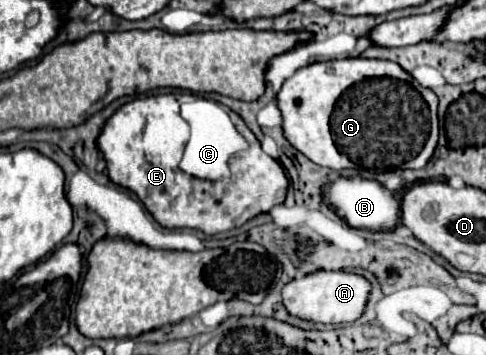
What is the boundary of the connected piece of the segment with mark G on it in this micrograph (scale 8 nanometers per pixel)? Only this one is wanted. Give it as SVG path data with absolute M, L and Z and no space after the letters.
M345 58L299 68L277 94L285 138L301 154L331 170L423 168L439 142L439 98L389 60Z

